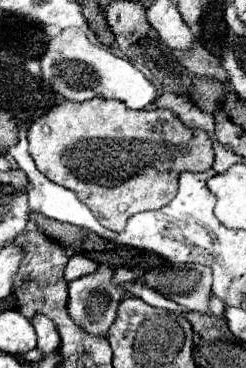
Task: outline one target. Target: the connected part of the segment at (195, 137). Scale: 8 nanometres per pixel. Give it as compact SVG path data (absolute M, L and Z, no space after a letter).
M93 98L87 102L59 102L45 116L29 124L29 152L37 168L55 184L73 190L97 216L99 224L123 232L127 220L145 210L169 204L179 188L179 174L185 170L203 172L215 162L213 142L205 130L187 128L171 110L131 110L119 100Z

